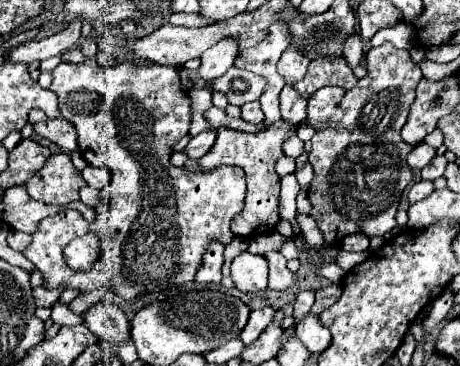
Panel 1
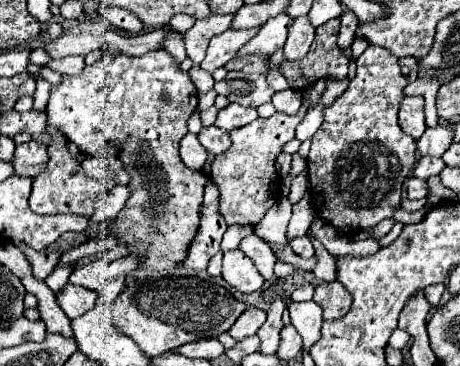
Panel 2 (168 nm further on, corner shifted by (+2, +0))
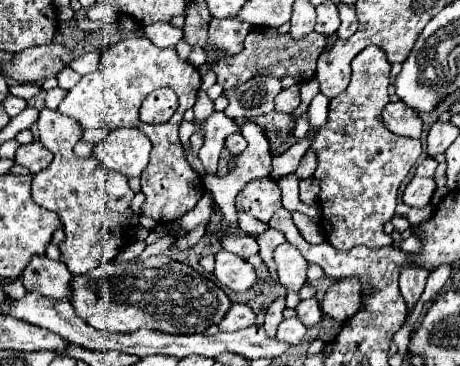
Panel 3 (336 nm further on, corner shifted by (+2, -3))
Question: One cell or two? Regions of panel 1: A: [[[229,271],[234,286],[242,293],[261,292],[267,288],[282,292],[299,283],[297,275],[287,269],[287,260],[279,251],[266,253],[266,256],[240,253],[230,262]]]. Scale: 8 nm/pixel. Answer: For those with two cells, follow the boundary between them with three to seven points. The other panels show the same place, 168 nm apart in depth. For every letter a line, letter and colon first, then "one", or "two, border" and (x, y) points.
A: two, border (265, 256), (268, 269), (267, 287)

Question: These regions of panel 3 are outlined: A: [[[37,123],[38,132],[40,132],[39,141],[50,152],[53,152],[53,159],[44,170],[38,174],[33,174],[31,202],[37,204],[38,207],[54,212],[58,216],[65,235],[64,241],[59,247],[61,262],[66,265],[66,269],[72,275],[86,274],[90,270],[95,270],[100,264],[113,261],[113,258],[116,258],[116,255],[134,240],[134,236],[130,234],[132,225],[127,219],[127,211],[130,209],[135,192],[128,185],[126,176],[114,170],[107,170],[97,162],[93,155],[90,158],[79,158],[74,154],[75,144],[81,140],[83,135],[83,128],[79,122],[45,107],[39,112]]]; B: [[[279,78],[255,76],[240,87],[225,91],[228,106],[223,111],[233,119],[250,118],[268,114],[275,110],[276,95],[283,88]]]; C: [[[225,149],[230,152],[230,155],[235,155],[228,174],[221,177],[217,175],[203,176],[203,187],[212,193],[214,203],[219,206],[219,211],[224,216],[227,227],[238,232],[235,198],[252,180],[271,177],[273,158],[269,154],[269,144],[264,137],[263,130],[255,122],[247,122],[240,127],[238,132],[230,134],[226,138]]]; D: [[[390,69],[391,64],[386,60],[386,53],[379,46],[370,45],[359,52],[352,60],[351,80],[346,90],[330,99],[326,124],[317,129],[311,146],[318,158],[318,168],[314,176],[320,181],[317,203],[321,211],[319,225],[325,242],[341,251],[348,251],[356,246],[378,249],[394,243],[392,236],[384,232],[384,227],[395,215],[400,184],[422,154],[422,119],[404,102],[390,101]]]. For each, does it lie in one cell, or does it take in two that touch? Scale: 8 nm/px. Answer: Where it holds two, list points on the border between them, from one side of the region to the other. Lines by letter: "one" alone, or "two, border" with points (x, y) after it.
A: one
B: one
C: two, border (239, 131), (245, 140), (246, 146), (240, 153), (235, 155)
D: two, border (390, 102), (380, 112), (381, 121), (397, 135), (419, 139)

